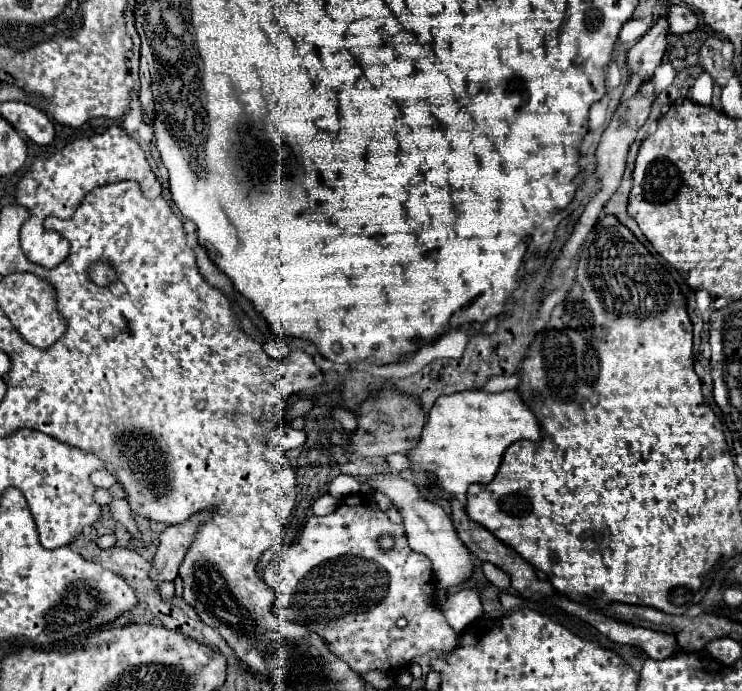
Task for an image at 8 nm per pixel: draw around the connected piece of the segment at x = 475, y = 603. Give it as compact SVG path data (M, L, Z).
M465 588L457 594L451 594L443 602L441 610L443 610L449 626L461 634L469 624L473 624L477 618L483 616L481 592L477 588Z

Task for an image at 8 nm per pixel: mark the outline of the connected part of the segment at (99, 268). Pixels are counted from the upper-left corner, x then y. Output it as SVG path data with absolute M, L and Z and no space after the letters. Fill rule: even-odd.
M95 264L95 266L91 266L91 278L95 280L95 284L103 286L103 284L111 284L115 280L115 272L107 264Z

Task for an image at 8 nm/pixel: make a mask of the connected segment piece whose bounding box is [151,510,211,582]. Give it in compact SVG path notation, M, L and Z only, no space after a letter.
M209 510L193 514L189 520L181 524L167 526L161 536L159 536L159 548L153 558L153 568L151 568L151 578L155 582L165 582L165 580L175 580L179 574L179 566L189 550L189 546L195 540L195 534L203 526L203 522L211 516Z

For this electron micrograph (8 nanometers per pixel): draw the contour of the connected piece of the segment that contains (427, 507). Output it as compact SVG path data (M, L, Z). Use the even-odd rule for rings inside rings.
M375 472L371 476L365 476L361 482L361 494L385 494L391 504L399 510L399 514L403 516L403 524L405 524L405 534L407 534L407 540L409 540L409 546L419 552L419 554L425 554L431 564L433 564L433 574L435 574L435 580L439 584L439 588L447 590L449 586L457 586L461 582L465 582L471 572L473 572L473 562L471 562L471 556L469 556L469 550L463 546L463 542L459 540L449 516L445 514L445 510L429 500L425 500L423 496L419 496L417 488L413 482L401 478L399 474L383 474L383 472Z

